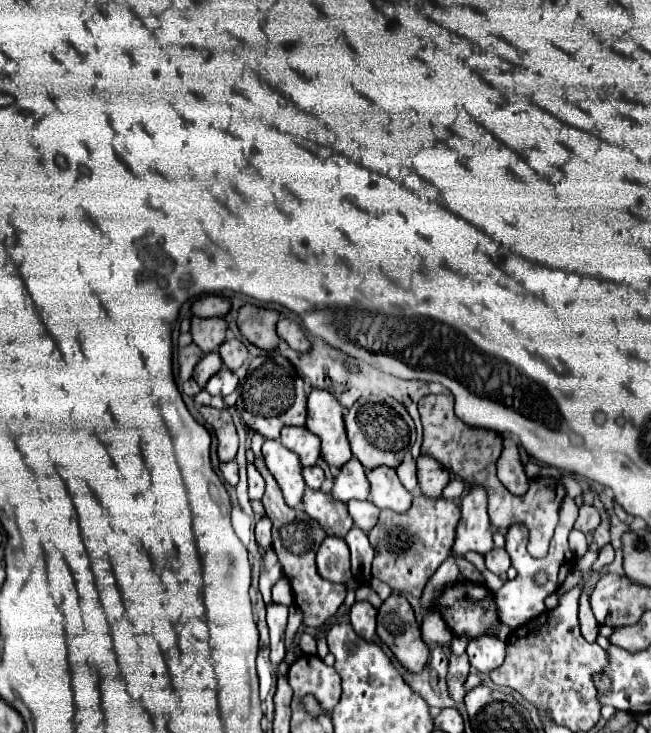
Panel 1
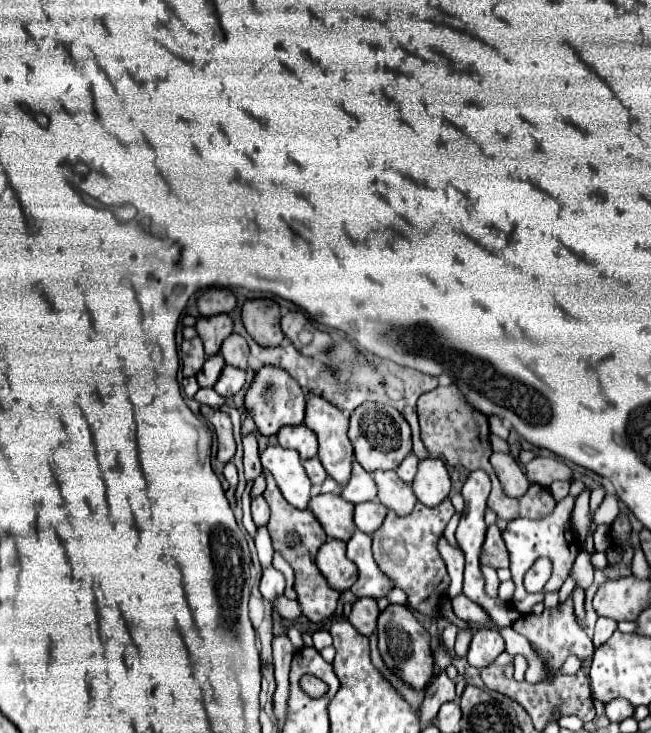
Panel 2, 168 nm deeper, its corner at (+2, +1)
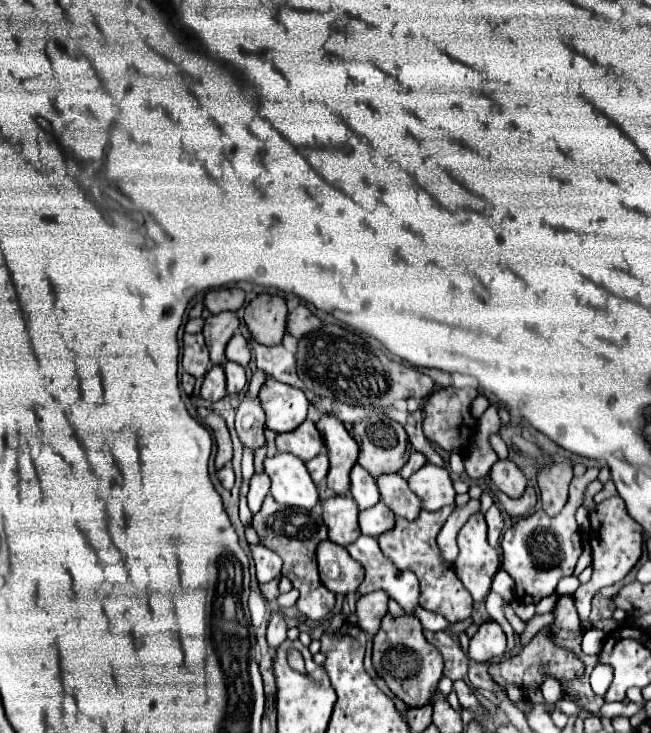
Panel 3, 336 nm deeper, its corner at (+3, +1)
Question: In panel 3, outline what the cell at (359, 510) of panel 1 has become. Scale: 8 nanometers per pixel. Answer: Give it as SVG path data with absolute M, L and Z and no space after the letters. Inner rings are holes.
M380 501L370 509L360 511L360 529L362 535L370 535L370 537L378 537L390 529L394 529L396 523L396 515Z

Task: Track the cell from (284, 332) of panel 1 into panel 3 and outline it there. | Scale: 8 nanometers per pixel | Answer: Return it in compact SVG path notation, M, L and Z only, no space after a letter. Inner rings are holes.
M298 305L290 315L288 315L288 333L294 335L296 339L318 329L320 327L320 319L306 307L306 305Z

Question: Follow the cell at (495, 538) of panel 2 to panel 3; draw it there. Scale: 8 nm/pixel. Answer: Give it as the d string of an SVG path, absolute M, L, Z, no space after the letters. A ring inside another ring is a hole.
M494 503L484 515L486 515L486 523L488 523L488 541L490 541L492 547L496 547L496 549L500 551L500 547L498 547L498 539L500 539L500 533L502 533L502 529L504 529L502 511L500 511L498 505Z

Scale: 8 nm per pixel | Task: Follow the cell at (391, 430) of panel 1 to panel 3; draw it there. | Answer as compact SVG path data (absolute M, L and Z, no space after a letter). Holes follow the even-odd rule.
M380 415L366 417L362 423L356 423L352 427L350 435L356 439L356 443L360 447L358 463L372 477L378 477L378 475L384 475L384 473L398 473L406 465L406 459L412 453L412 447L410 447L410 441L408 441L408 435L406 435L404 427L396 421L384 421Z

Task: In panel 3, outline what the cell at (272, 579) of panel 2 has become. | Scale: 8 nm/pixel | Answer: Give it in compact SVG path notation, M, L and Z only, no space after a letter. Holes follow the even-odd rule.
M250 545L250 555L256 563L256 577L260 583L268 583L276 575L280 575L282 559L274 551L270 551L262 545Z

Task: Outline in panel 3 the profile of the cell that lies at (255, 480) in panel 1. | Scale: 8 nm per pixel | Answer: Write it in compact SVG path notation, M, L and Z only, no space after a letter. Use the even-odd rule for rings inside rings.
M244 393L242 403L238 407L236 413L236 431L242 439L242 443L250 449L258 449L260 445L264 445L264 411L260 405L258 397L248 397L248 393Z

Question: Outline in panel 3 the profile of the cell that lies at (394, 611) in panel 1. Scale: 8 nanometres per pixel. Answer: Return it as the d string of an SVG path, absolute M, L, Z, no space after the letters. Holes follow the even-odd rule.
M390 613L384 615L382 627L374 637L372 665L376 673L386 681L388 689L408 707L422 707L432 701L432 695L436 693L444 669L440 651L422 635L420 619L412 615L392 617Z

